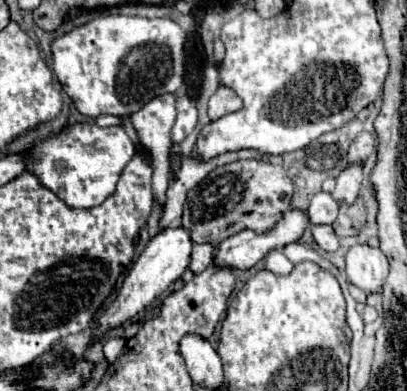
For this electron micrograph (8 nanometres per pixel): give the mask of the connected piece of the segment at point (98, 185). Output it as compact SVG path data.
M75 123L35 141L35 145L23 153L29 153L25 171L33 173L43 187L73 209L89 209L101 205L113 193L125 165L135 155L135 145L131 145L129 135L121 127Z

